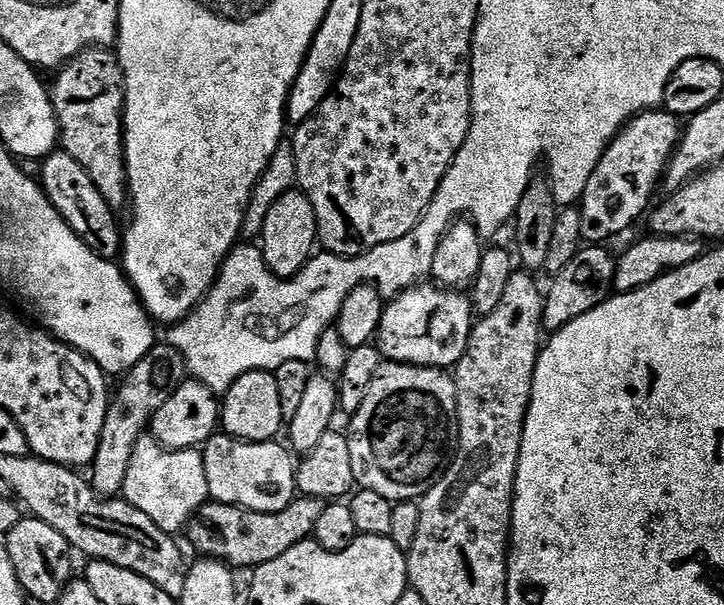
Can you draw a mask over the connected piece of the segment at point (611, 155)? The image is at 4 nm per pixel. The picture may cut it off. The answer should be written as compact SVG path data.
M645 110L624 125L602 154L578 201L585 241L608 242L604 240L626 231L644 211L644 215L649 211L652 195L656 188L658 192L668 158L675 152L681 135L681 121L667 110Z

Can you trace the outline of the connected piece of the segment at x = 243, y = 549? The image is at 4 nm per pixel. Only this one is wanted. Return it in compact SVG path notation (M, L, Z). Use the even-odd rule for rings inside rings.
M297 495L286 510L277 512L255 512L240 506L209 502L188 519L186 537L200 551L201 557L222 560L233 570L255 570L266 562L274 562L274 558L282 558L286 550L309 539L324 506L325 501L302 495Z

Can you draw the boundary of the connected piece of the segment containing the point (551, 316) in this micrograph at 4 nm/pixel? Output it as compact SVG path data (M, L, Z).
M581 247L566 267L551 277L552 285L546 288L544 297L544 328L549 333L560 331L574 322L574 318L582 318L582 314L594 310L608 299L614 288L616 260L604 248L607 247Z

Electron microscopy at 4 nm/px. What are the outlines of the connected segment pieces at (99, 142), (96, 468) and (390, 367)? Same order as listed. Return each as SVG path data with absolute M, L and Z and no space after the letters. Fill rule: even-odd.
M104 46L85 48L63 65L55 76L56 81L50 84L50 95L60 127L59 147L70 154L86 174L90 174L90 182L98 186L98 194L106 198L112 209L120 210L123 204L125 207L129 203L130 197L124 157L124 71L120 68L117 53Z
M158 342L134 366L124 373L119 381L120 389L111 393L106 422L102 422L102 438L98 438L98 454L94 454L90 465L90 483L98 496L116 498L124 491L126 474L130 470L130 458L134 458L134 446L149 431L152 416L170 399L172 392L186 379L184 359L174 346L167 342Z
M381 363L378 374L374 374L374 382L370 382L370 390L366 390L366 402L358 406L349 424L352 425L346 428L346 435L357 485L366 490L374 490L374 494L382 494L382 498L393 502L416 500L437 479L454 444L454 429L457 427L455 379L443 368Z

